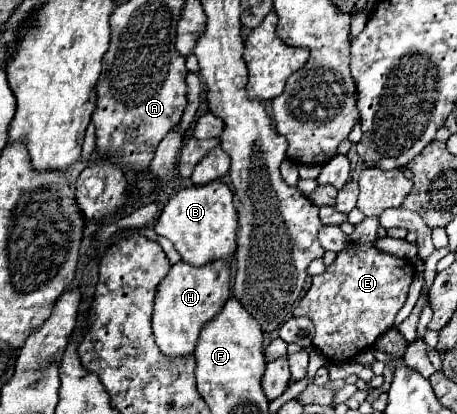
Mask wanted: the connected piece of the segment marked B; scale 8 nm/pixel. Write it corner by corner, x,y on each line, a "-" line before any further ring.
221,180
179,190
157,218
155,232
171,240
181,258
193,266
203,266
219,258
233,262
233,252
237,248
237,210
231,190

